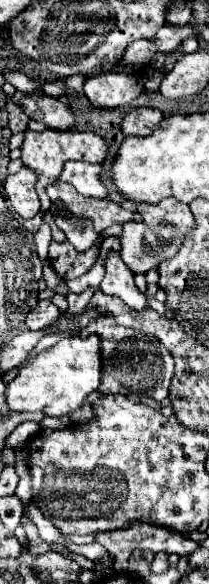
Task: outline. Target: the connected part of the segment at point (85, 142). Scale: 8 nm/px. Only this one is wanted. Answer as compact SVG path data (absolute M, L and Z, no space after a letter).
M26 131L24 143L22 143L22 161L26 167L34 169L38 173L38 183L36 189L38 193L44 193L48 185L58 181L62 167L70 159L80 159L88 163L104 163L108 157L108 143L92 131Z

